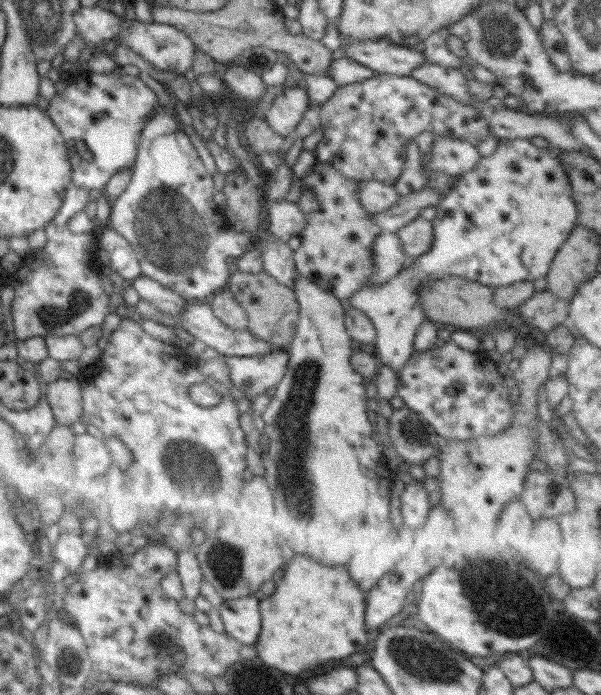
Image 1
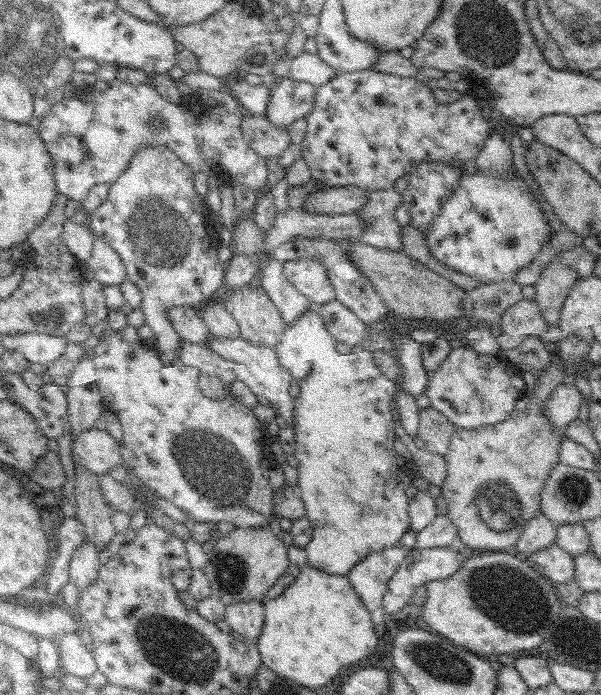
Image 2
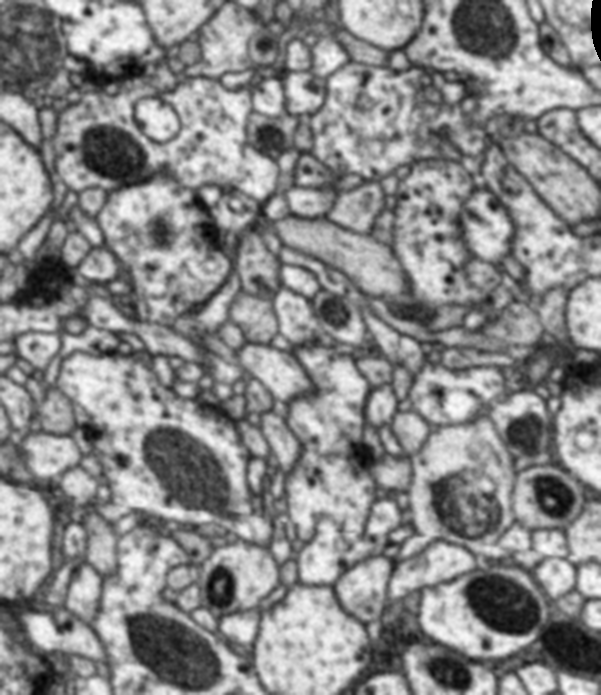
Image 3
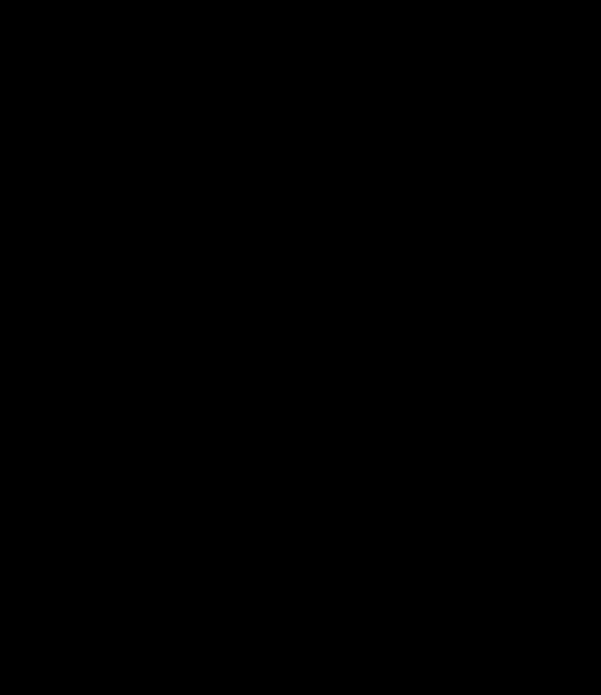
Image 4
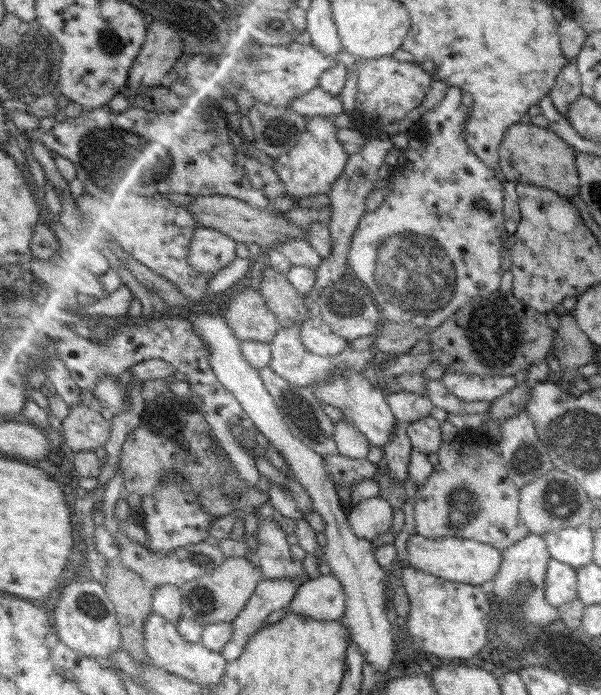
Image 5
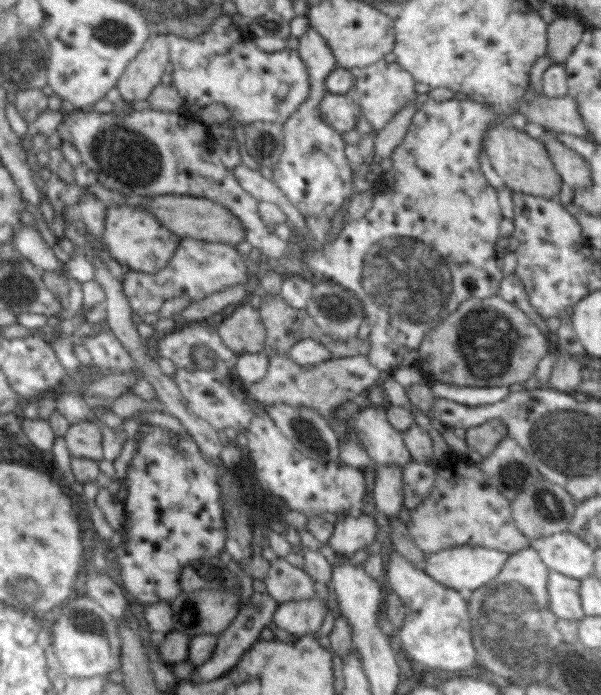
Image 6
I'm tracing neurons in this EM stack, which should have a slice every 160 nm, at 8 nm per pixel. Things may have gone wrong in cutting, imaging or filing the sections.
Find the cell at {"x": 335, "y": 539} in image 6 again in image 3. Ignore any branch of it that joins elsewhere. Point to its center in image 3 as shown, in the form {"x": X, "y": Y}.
{"x": 386, "y": 515}

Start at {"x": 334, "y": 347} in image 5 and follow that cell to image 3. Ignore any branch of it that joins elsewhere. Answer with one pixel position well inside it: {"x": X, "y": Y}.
{"x": 296, "y": 314}

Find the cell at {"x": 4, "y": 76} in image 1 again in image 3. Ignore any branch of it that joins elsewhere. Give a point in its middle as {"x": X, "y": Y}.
{"x": 14, "y": 108}

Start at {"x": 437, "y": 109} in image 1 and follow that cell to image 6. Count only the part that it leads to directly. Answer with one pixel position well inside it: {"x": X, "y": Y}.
{"x": 383, "y": 89}

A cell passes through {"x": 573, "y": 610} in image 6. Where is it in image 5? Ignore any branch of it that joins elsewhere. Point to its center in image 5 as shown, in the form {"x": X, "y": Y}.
{"x": 561, "y": 587}

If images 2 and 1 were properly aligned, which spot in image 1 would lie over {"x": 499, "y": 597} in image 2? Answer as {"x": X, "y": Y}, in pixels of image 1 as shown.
{"x": 489, "y": 599}

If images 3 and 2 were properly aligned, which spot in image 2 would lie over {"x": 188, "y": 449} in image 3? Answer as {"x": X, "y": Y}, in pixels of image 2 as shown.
{"x": 214, "y": 448}

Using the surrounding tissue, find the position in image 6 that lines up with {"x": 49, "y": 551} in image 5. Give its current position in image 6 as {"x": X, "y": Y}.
{"x": 45, "y": 557}

